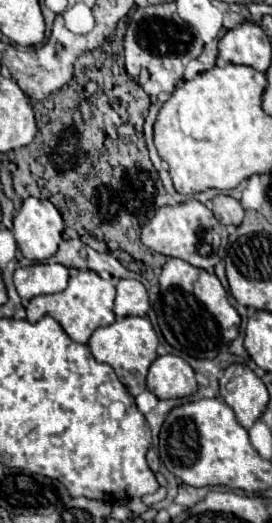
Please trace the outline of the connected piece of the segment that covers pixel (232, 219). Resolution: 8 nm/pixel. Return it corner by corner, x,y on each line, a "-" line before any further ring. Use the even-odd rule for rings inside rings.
218,195
218,197
214,197
212,203
214,203
212,211
216,213
216,219
220,223
224,223
224,225
240,225
242,223
244,209
236,199
232,199
228,195

